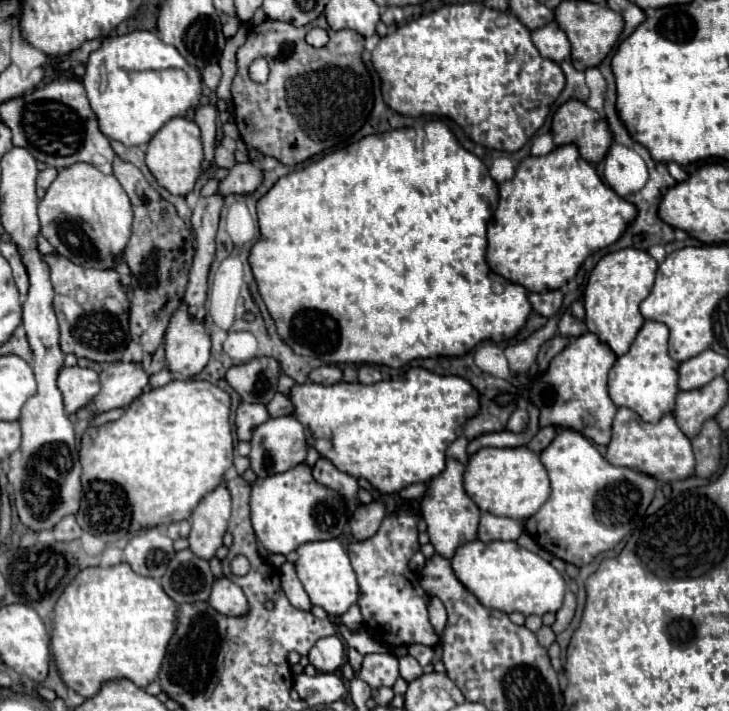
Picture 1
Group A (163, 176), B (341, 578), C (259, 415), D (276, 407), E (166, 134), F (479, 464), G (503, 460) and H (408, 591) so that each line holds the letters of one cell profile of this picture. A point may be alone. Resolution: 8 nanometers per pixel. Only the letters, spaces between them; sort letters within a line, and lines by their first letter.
A E
B
C
D
F G
H

